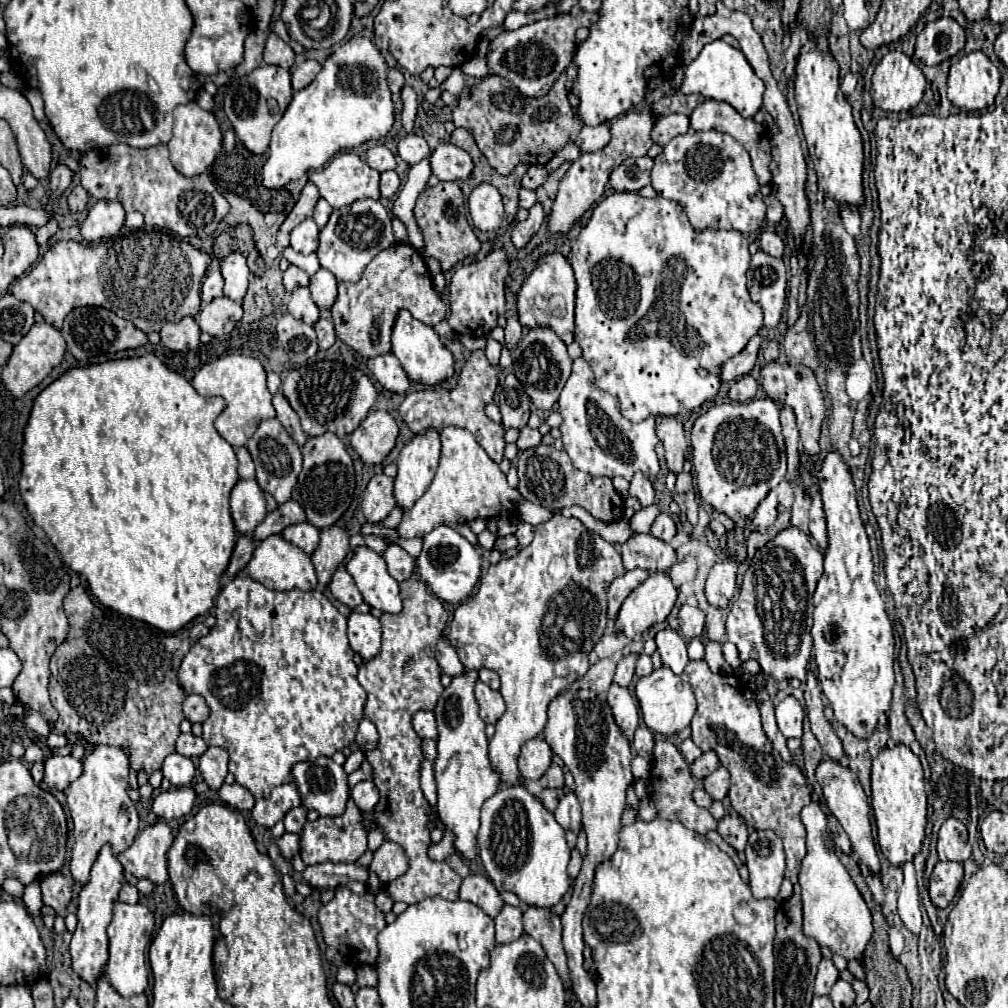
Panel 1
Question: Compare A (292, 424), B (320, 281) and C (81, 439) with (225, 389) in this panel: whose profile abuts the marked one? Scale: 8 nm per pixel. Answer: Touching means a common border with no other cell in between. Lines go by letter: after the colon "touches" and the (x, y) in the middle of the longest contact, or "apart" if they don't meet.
A: touches (273, 406)
B: apart
C: touches (217, 416)

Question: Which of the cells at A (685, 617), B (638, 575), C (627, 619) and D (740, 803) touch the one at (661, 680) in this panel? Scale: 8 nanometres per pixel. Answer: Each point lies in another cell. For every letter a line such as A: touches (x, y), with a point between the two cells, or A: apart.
A: apart
B: apart
C: apart
D: touches (693, 695)

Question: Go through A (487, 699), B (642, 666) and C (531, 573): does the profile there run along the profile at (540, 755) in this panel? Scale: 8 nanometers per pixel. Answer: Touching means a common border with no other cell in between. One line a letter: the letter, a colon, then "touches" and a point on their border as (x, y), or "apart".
A: apart
B: apart
C: touches (519, 754)

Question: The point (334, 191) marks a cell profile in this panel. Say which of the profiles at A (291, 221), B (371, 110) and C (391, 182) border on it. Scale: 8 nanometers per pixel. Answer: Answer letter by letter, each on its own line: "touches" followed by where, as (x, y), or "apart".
A: touches (316, 186)
B: touches (329, 160)
C: touches (378, 185)

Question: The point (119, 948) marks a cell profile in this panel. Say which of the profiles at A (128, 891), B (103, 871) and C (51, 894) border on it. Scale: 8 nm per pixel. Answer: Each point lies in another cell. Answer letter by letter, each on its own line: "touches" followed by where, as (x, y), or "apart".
A: touches (127, 902)
B: touches (108, 937)
C: apart

